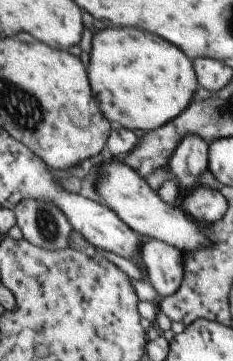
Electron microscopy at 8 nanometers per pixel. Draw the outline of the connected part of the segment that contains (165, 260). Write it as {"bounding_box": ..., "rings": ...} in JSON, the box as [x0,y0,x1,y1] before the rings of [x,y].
{"bounding_box":[139,238,182,298],"rings":[[[151,238],[139,250],[145,279],[161,298],[173,295],[182,276],[182,255],[176,247]]]}

